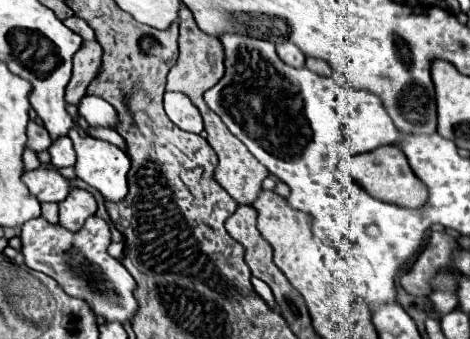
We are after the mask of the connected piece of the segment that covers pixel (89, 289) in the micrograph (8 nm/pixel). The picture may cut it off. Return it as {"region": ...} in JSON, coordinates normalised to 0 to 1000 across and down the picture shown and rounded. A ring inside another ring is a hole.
{"region":[[[191,637],[166,684],[149,684],[128,661],[106,661],[94,643],[72,643],[47,667],[43,708],[43,749],[60,791],[115,820],[145,873],[162,873],[187,891],[204,932],[217,932],[230,950],[281,950],[285,926],[298,909],[285,867],[289,832],[260,785],[260,773],[230,749],[238,696],[234,667],[217,643]]]}

